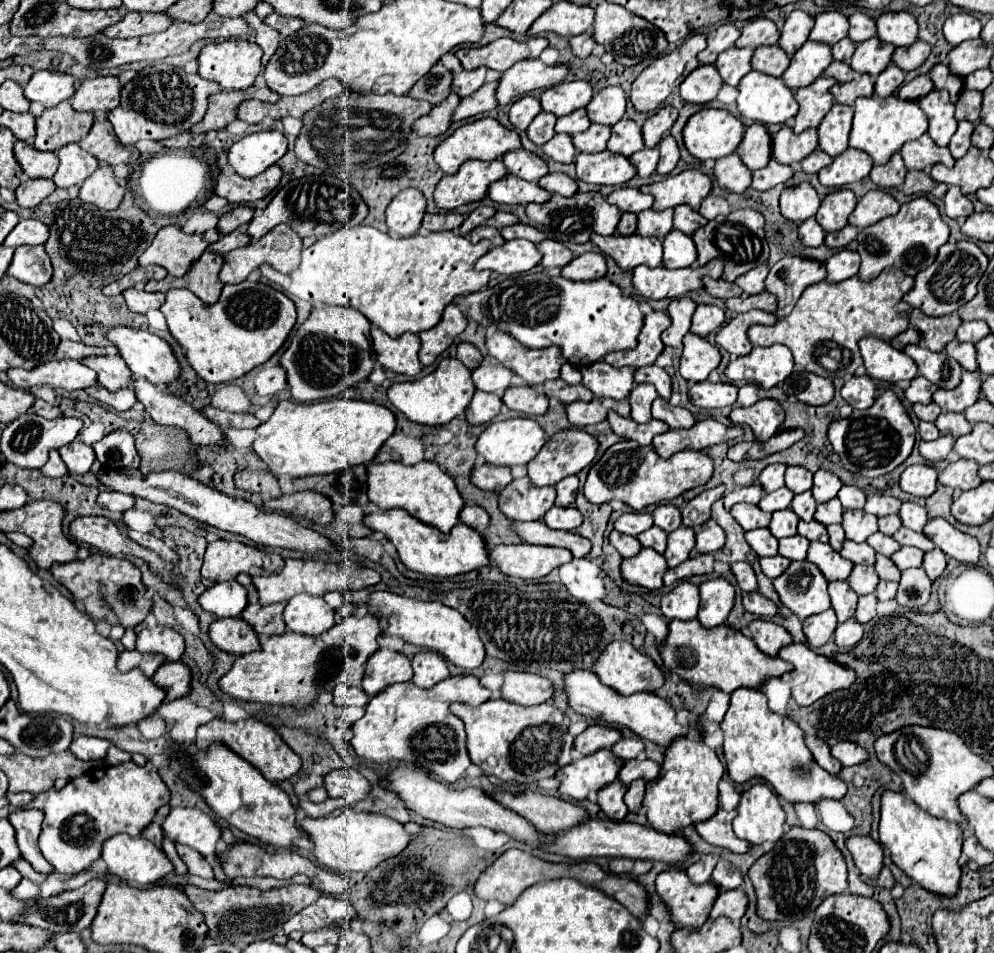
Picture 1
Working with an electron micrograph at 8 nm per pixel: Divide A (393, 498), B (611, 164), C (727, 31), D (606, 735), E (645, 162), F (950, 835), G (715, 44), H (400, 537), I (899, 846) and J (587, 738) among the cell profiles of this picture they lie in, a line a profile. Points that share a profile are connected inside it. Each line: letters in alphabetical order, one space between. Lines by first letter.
A
B
C G
D J
E
F I
H

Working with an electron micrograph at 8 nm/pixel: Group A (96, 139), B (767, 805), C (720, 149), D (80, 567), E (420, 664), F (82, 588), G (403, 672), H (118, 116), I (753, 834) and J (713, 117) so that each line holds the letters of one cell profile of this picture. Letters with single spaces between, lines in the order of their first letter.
A
B I
C J
D F
E
G
H

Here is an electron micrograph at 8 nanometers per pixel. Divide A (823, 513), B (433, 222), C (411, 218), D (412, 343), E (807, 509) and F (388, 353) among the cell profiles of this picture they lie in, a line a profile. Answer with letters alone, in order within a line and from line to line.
A
B
C
D F
E

